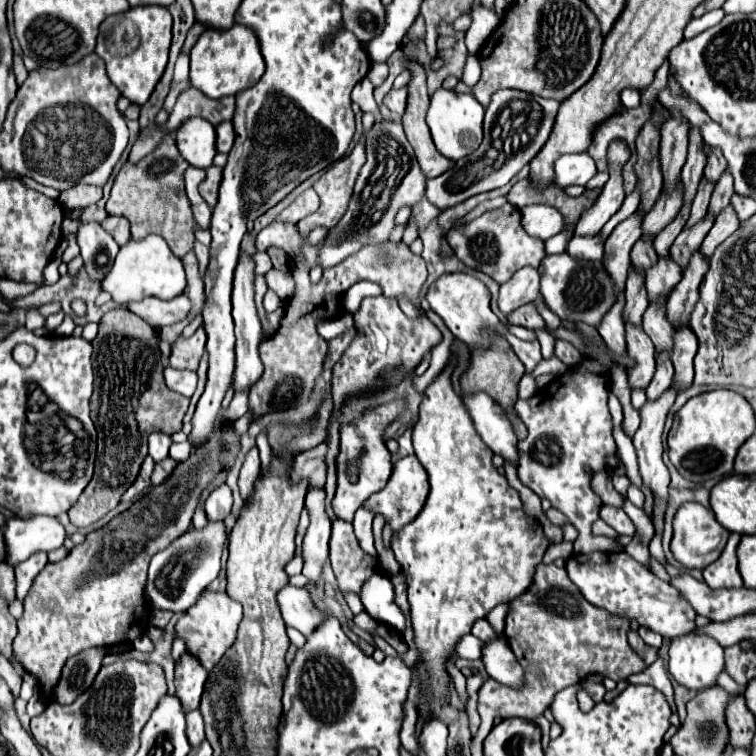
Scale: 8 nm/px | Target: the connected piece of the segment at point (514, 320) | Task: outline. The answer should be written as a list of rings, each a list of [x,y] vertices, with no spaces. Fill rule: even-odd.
[[[528,303],[528,305],[512,311],[512,313],[508,315],[508,321],[510,321],[510,325],[522,325],[522,327],[534,329],[534,331],[536,331],[536,329],[548,329],[534,303]]]

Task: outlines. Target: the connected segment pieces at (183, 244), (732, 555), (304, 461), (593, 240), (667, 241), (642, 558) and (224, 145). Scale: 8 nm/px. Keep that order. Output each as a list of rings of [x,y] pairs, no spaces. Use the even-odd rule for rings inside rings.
[[[164,135],[160,145],[144,155],[140,163],[126,161],[122,165],[106,203],[108,215],[122,215],[132,223],[134,241],[140,241],[148,235],[160,235],[180,259],[194,245],[194,217],[184,193],[184,167],[188,167],[188,163],[180,157],[174,137]]]
[[[730,533],[730,539],[722,551],[722,555],[704,569],[704,581],[710,589],[720,587],[742,587],[742,577],[738,573],[738,559],[736,559],[736,547],[738,547],[740,535]]]
[[[328,439],[318,447],[296,455],[292,465],[292,479],[310,479],[310,487],[324,487],[326,483],[326,451]]]
[[[600,233],[596,235],[574,235],[568,243],[566,249],[572,257],[576,259],[586,259],[586,261],[594,261],[594,259],[602,259],[604,255],[604,239],[600,237]]]
[[[682,205],[682,209],[680,209],[678,217],[674,219],[674,223],[664,227],[664,231],[660,231],[660,235],[654,239],[654,249],[656,249],[658,255],[668,255],[672,241],[676,239],[676,235],[684,229],[684,223],[688,221],[688,211],[690,211],[690,205],[688,207]]]
[[[634,535],[632,543],[630,543],[624,551],[626,551],[628,555],[632,555],[632,559],[636,559],[640,565],[644,565],[644,567],[650,571],[650,551],[648,551],[646,545],[642,545],[642,543],[638,541],[638,535]]]
[[[224,121],[216,127],[216,151],[218,153],[228,153],[234,143],[234,129],[230,121]]]

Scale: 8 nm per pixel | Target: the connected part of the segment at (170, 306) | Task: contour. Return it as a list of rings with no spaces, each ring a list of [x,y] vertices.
[[[186,293],[170,299],[170,301],[160,301],[156,297],[146,297],[142,301],[130,303],[128,309],[132,313],[136,313],[138,317],[142,317],[150,327],[160,329],[164,325],[174,325],[182,319],[188,317],[190,309],[192,309],[192,301],[188,299]]]

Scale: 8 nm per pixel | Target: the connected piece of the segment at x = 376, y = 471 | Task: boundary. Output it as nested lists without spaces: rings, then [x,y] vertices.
[[[392,401],[388,405],[382,405],[374,411],[368,411],[360,419],[356,419],[350,425],[344,425],[340,429],[340,459],[338,459],[338,489],[332,501],[332,509],[336,517],[344,521],[352,521],[356,509],[372,495],[384,489],[392,475],[392,461],[390,451],[384,445],[382,431],[384,427],[404,411],[404,401]]]

